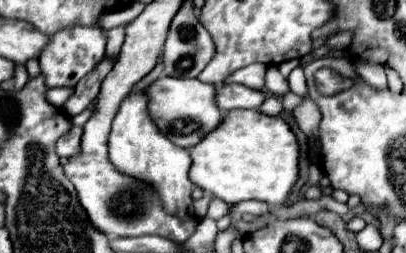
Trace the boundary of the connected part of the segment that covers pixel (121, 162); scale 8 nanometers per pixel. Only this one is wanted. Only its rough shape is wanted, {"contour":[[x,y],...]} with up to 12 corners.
{"contour":[[129,94],[109,134],[109,160],[155,188],[163,210],[193,218],[189,152]]}

